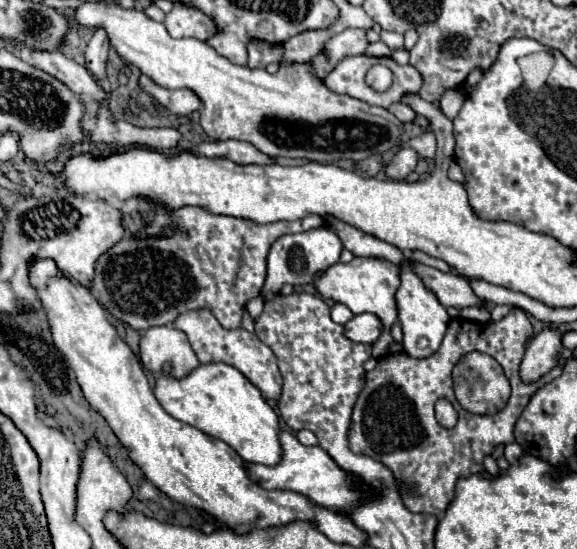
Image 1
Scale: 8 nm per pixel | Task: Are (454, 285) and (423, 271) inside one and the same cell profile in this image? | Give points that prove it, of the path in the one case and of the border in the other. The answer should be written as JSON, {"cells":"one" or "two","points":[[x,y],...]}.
{"cells":"one","points":[[439,276]]}

